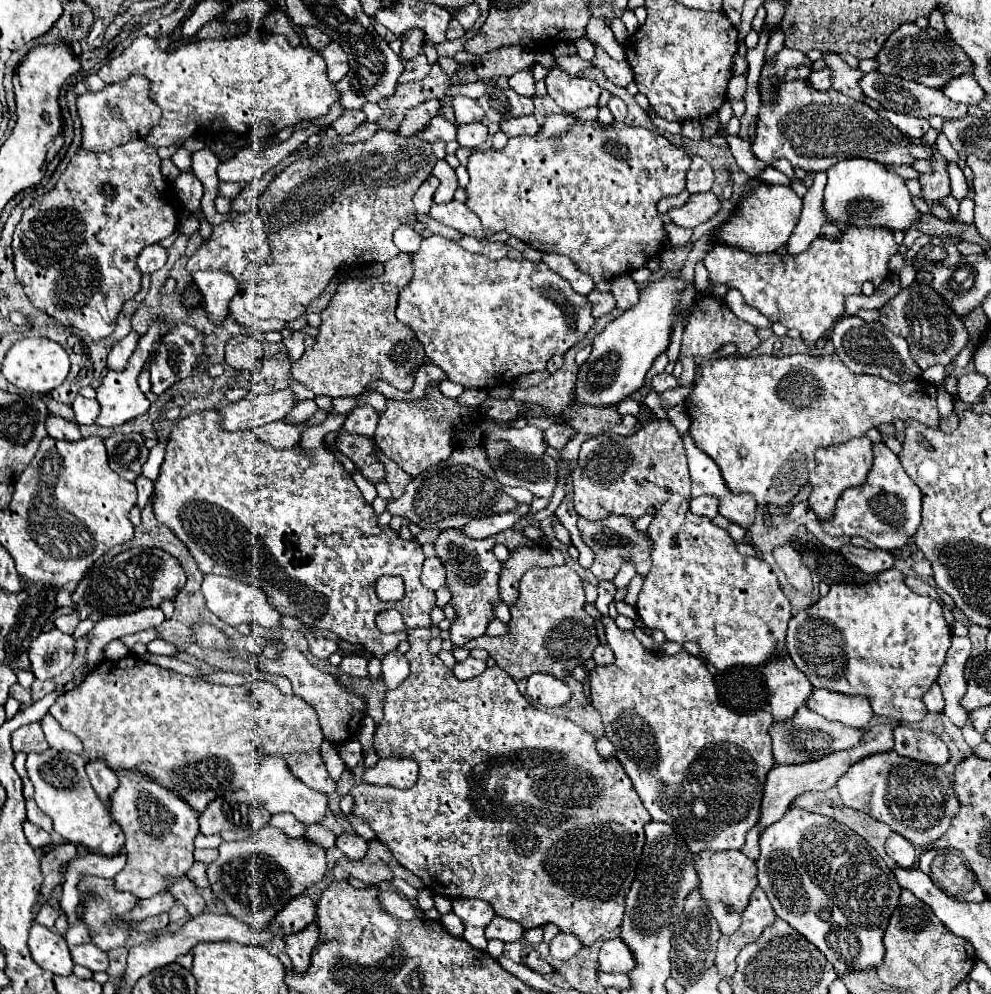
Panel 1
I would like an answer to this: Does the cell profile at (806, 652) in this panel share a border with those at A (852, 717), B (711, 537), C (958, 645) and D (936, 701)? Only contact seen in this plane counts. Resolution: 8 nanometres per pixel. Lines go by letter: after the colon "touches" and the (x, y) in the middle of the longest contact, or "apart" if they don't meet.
A: touches (848, 694)
B: touches (787, 631)
C: touches (945, 659)
D: touches (923, 697)

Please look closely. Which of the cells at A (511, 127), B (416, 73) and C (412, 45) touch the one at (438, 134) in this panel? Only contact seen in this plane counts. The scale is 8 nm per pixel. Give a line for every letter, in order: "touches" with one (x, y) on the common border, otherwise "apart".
A: apart
B: apart
C: apart

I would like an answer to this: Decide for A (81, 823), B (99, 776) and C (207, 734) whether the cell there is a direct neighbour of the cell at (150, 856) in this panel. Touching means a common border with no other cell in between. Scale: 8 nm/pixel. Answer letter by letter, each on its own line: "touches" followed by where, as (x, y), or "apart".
A: touches (119, 826)
B: touches (116, 786)
C: touches (162, 785)

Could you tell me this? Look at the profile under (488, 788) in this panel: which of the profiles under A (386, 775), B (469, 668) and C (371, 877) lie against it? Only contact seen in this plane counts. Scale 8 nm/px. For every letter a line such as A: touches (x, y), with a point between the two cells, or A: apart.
A: touches (396, 786)
B: touches (467, 679)
C: touches (401, 864)

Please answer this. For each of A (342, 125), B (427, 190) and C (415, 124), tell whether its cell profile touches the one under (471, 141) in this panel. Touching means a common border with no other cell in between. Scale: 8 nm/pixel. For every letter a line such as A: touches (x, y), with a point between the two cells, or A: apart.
A: apart
B: apart
C: apart

